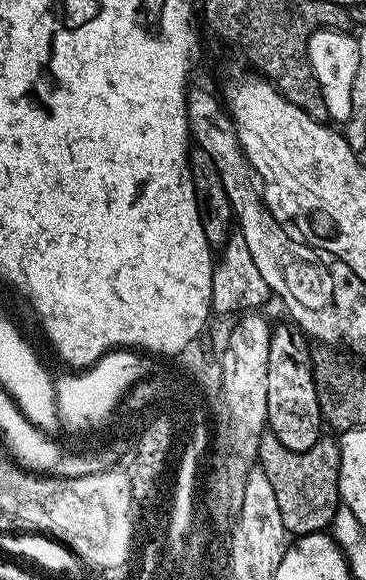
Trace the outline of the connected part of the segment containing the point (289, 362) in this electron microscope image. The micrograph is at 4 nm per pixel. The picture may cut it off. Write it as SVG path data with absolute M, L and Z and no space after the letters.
M292 321L272 327L271 352L267 352L267 430L291 452L307 452L323 437L323 419L313 379L310 339Z

